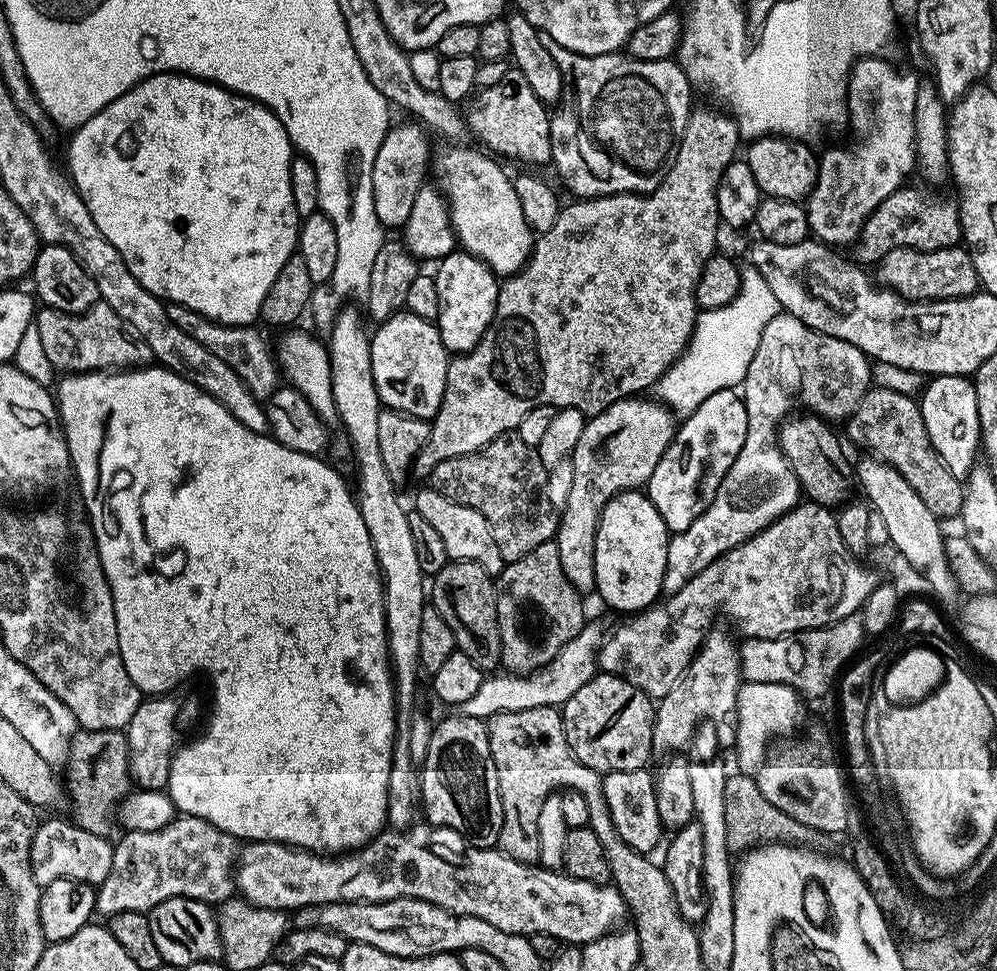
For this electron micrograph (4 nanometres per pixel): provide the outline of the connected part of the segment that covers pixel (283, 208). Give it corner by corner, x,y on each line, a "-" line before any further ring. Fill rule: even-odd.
159,72
150,78
140,80
126,94
114,98
98,114
94,114
85,124
71,133
72,141
68,144
68,168
76,191
80,193
82,202
86,202
86,210
90,210
90,218
94,218
94,226
102,230
102,238
122,254
122,262
138,278
140,285
150,294
168,304
181,304
206,318
216,320
220,324
229,324
237,328
243,324
252,326
260,320
262,302
266,302
266,294
270,294
270,286
274,286
274,278
282,271
282,266
297,251
300,238
301,216
294,206
294,194
290,186
290,166
294,149
286,130
276,115
260,103
248,96
236,93
215,84
210,80
199,80
196,76
186,76
183,72

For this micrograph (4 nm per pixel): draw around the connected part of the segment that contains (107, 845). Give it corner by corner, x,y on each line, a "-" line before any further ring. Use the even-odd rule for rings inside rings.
71,819
48,820
45,824
43,821
36,825
28,861
34,878
41,886
62,878
99,886
110,874
114,860
113,847
113,841
109,837
90,834
90,830
82,830

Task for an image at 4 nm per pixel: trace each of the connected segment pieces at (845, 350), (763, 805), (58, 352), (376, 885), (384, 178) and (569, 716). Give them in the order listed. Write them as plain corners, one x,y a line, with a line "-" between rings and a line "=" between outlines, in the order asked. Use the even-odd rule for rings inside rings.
786,311
777,312
770,322
766,322
766,330
762,330
762,338
758,338
758,350
754,350
754,358
750,358
750,366
746,370
746,378
742,385
742,395
748,429
746,442
742,450
738,450
738,458
734,458
734,466
726,470
726,478
718,486
718,494
714,494
714,502
686,530
675,533
668,541
666,550
666,574
662,578
664,592
671,594
682,590
690,578
702,574
706,566
717,563
732,548
737,548
750,537
757,536
763,528
773,524
777,518
784,516
801,503
802,493
798,478
789,470
784,462
784,455
778,447
778,429
788,412
795,404
807,410
813,416
819,416
825,422
847,421
852,411
858,406
874,380
874,368
868,355
858,346
850,346
850,342
842,342
842,338
830,338
830,334
822,334
818,330
810,330
798,318
=
729,775
726,782
726,846
733,854
745,854
765,844
790,844
813,850
827,849
829,833
819,832
778,810
766,802
766,794
758,790
755,776
=
98,302
85,312
63,312
58,308
44,306
35,313
34,323
38,328
39,337
42,338
46,358
56,370
127,370
151,365
154,360
150,346
142,342
138,330
134,330
134,326
130,326
130,322
122,318
122,314
114,314
114,310
110,310
110,306
103,302
=
420,822
407,830
385,830
379,836
375,836
369,844
363,848
358,848
354,852
343,854
321,854
318,852
308,852
304,848
293,848
291,844
275,844
272,840
258,840
248,842
239,849
236,861
236,871
234,873
234,888
243,899
250,901
259,908
278,908
281,910
295,910
306,906
318,906
319,904
377,904
387,900
397,900
398,898
418,898
422,902
430,902
442,910
454,913
455,916
469,916
470,918
482,918
490,922
490,926
498,926
498,930
506,930
506,934
518,934
519,936
531,937
534,934
549,932
556,940
568,946
583,946
595,940
600,940
607,936
624,920
626,913
626,902
622,894
611,883
595,884
594,882
582,882
578,878
569,876
560,870
553,870
536,864
523,864
514,858
510,858
504,852
496,848
473,848
465,847
465,852
460,856
460,848
452,844
449,848
444,848
445,833
435,826
=
410,123
414,124
389,127
386,138
378,144
378,158
374,158
374,214
378,214
378,222
385,230
403,229
410,218
414,198
418,198
418,190
426,183
424,175
430,172
429,133
419,123
=
600,672
592,676
582,690
562,706
566,738
572,753
590,770
598,773
638,770
649,762
652,751
652,721
654,700
638,686
626,682
621,676

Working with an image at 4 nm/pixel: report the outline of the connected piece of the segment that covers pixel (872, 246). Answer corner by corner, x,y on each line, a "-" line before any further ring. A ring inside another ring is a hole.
905,186
894,190
866,218
860,231
859,240
855,241
855,259
861,265
872,266
895,248
913,248
923,252
933,252
943,248
955,248
961,243
960,206
951,195
931,196
920,188

